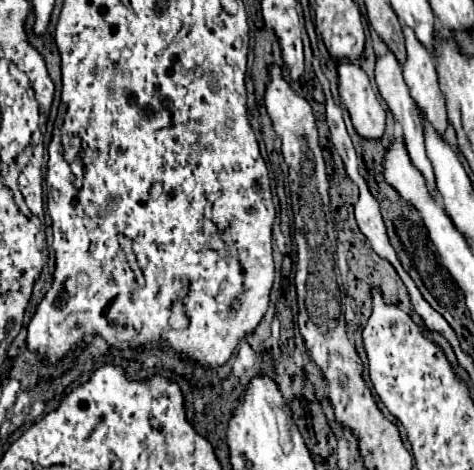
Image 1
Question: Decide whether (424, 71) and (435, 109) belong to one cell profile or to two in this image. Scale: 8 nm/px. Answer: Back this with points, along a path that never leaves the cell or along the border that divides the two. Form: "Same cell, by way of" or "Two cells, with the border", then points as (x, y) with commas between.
Same cell, by way of (424, 86)

